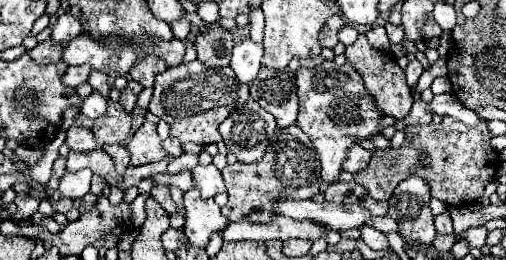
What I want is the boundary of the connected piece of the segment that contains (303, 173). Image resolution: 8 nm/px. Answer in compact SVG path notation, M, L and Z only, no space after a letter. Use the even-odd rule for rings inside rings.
M299 126L277 128L275 136L271 136L271 144L267 146L263 158L259 162L235 162L221 170L227 186L229 200L221 208L221 212L231 220L251 220L251 222L267 222L273 220L271 200L307 200L319 192L321 184L321 164L319 154L313 148L313 142L301 132Z

